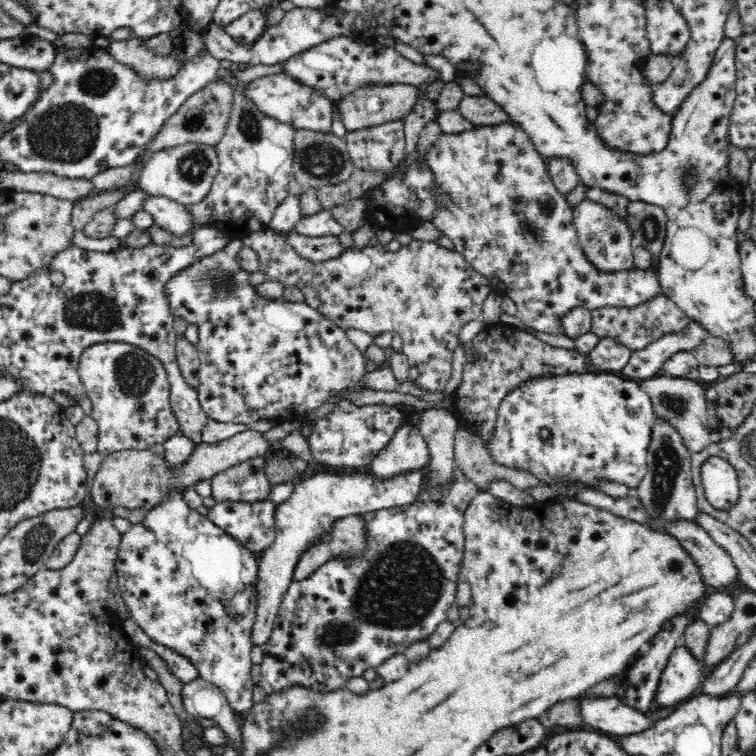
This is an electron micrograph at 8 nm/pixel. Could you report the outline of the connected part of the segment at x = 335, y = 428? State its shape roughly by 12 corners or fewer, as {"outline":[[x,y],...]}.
{"outline":[[338,402],[307,441],[319,466],[370,465],[406,422]]}

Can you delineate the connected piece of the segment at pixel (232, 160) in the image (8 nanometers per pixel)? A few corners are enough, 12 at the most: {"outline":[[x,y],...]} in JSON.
{"outline":[[235,82],[196,222],[242,238],[304,188],[295,129]]}

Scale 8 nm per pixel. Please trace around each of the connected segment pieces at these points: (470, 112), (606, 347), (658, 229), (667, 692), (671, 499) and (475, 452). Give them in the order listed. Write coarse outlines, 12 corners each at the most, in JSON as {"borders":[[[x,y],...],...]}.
{"borders":[[[464,95],[457,110],[474,126],[511,122],[490,97]],[[617,339],[598,341],[589,352],[596,368],[617,374],[632,351]],[[629,201],[632,246],[658,258],[666,238],[664,209]],[[685,644],[668,659],[655,696],[664,707],[696,694],[704,666]],[[655,414],[647,473],[634,489],[650,516],[696,522],[691,453]],[[458,428],[455,464],[489,492],[492,481],[523,491],[542,485],[531,472],[504,467],[480,437]]]}

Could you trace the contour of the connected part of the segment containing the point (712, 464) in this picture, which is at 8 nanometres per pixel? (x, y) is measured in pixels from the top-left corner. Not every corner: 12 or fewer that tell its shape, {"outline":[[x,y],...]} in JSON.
{"outline":[[722,458],[701,469],[707,501],[728,510],[738,500],[738,477]]}

